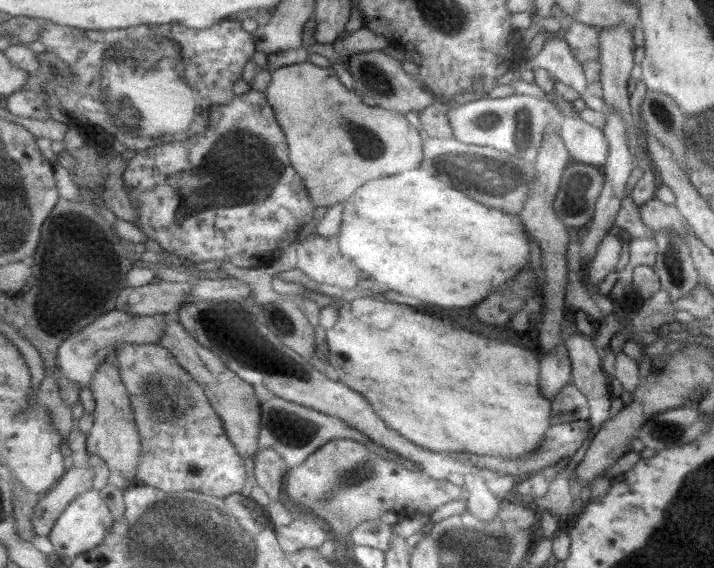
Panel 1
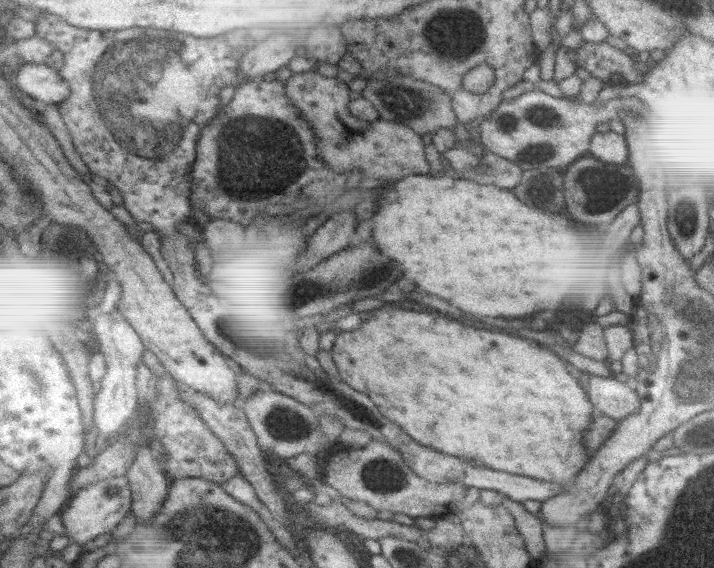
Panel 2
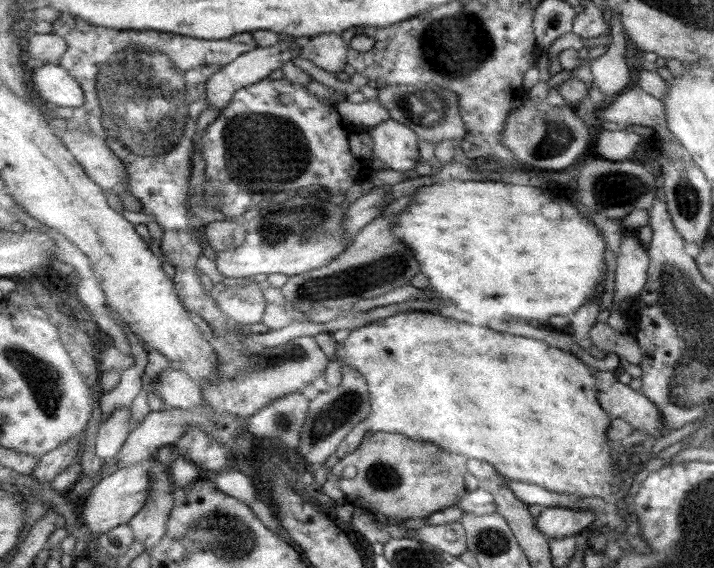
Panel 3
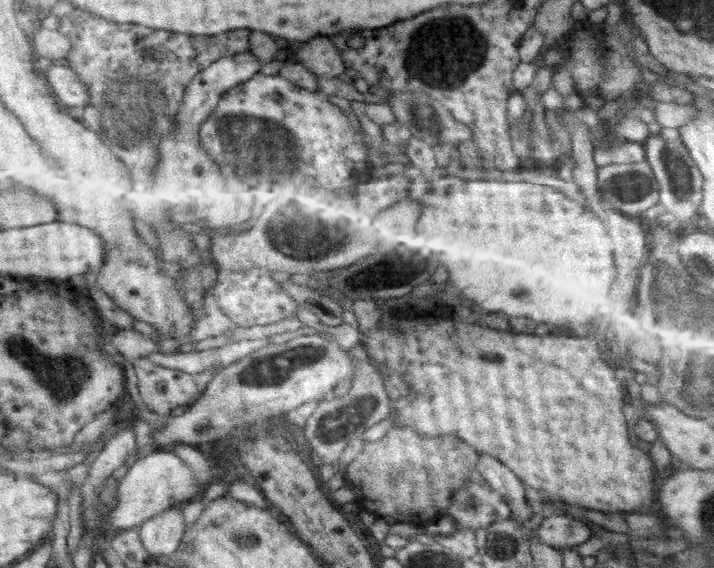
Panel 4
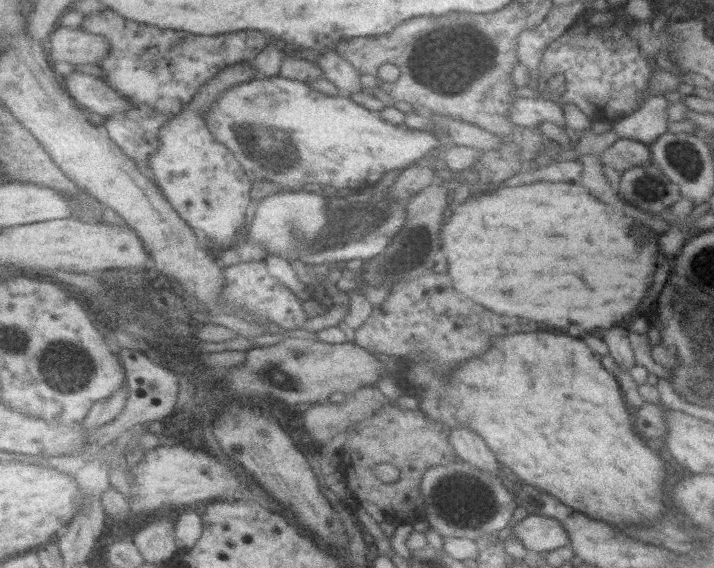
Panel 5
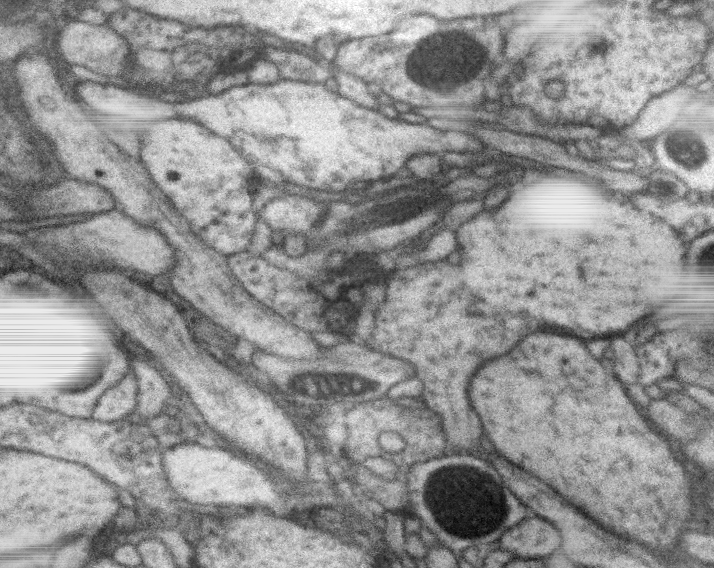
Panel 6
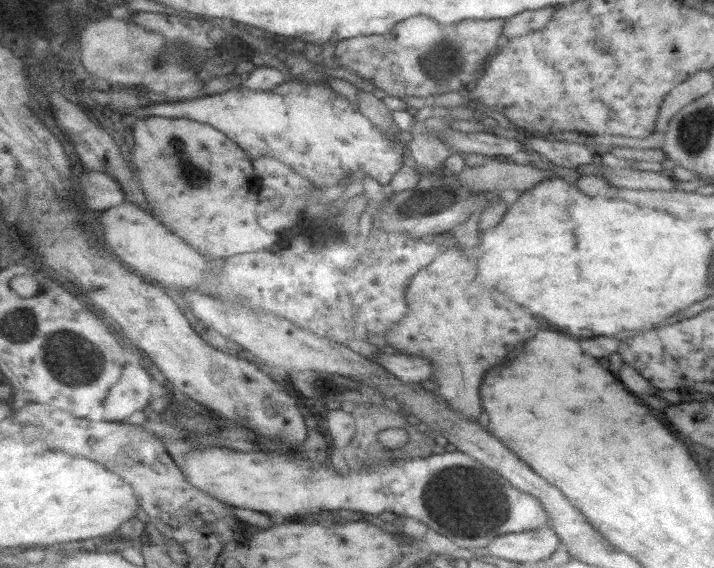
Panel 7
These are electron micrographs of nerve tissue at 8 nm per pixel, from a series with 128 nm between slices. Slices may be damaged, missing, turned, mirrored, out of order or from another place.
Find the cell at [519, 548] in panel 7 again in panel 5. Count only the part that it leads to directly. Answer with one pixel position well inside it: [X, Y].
[537, 534]

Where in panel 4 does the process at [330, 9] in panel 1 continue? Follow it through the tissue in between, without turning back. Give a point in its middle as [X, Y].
[322, 55]

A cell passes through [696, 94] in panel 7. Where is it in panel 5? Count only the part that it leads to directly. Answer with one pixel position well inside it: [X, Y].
[648, 124]

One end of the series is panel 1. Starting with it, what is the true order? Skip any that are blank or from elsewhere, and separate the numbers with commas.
1, 2, 3, 4, 5, 6, 7

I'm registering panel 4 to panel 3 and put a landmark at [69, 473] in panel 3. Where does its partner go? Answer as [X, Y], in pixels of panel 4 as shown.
[77, 475]

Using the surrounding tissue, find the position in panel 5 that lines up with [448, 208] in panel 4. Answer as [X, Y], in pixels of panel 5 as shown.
[456, 209]

